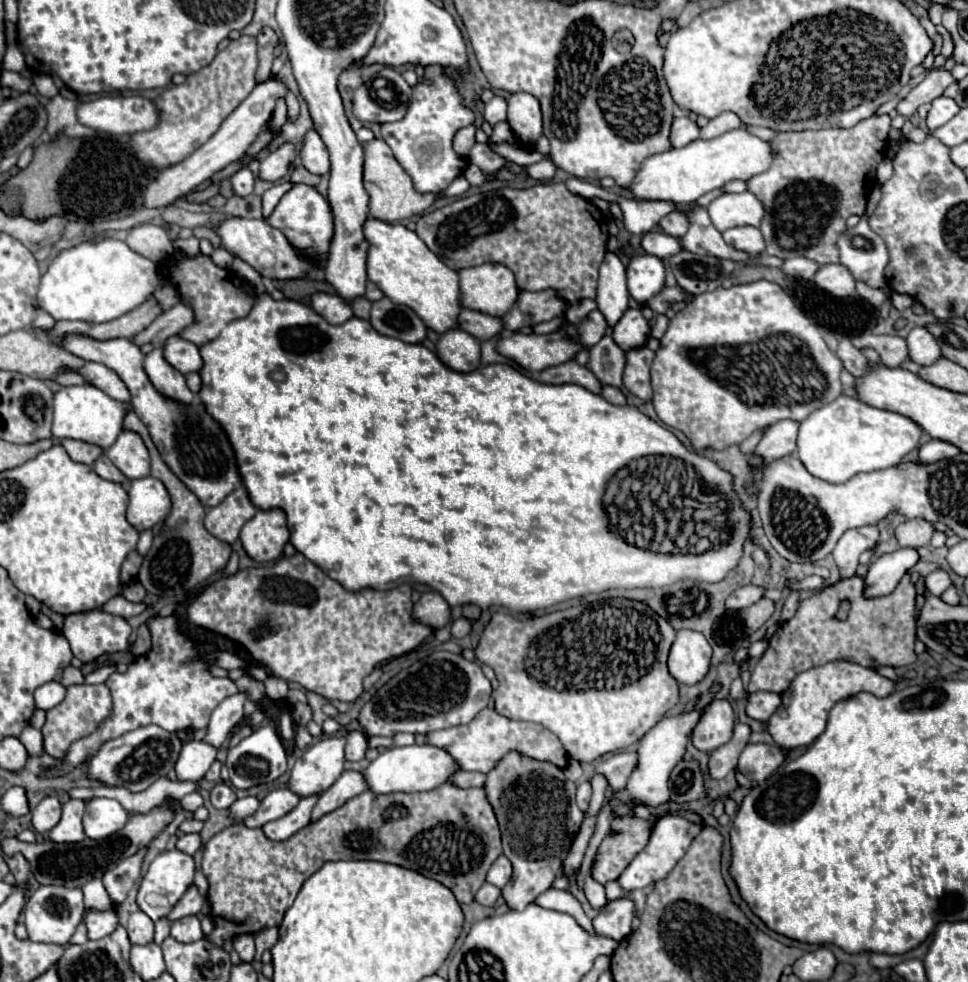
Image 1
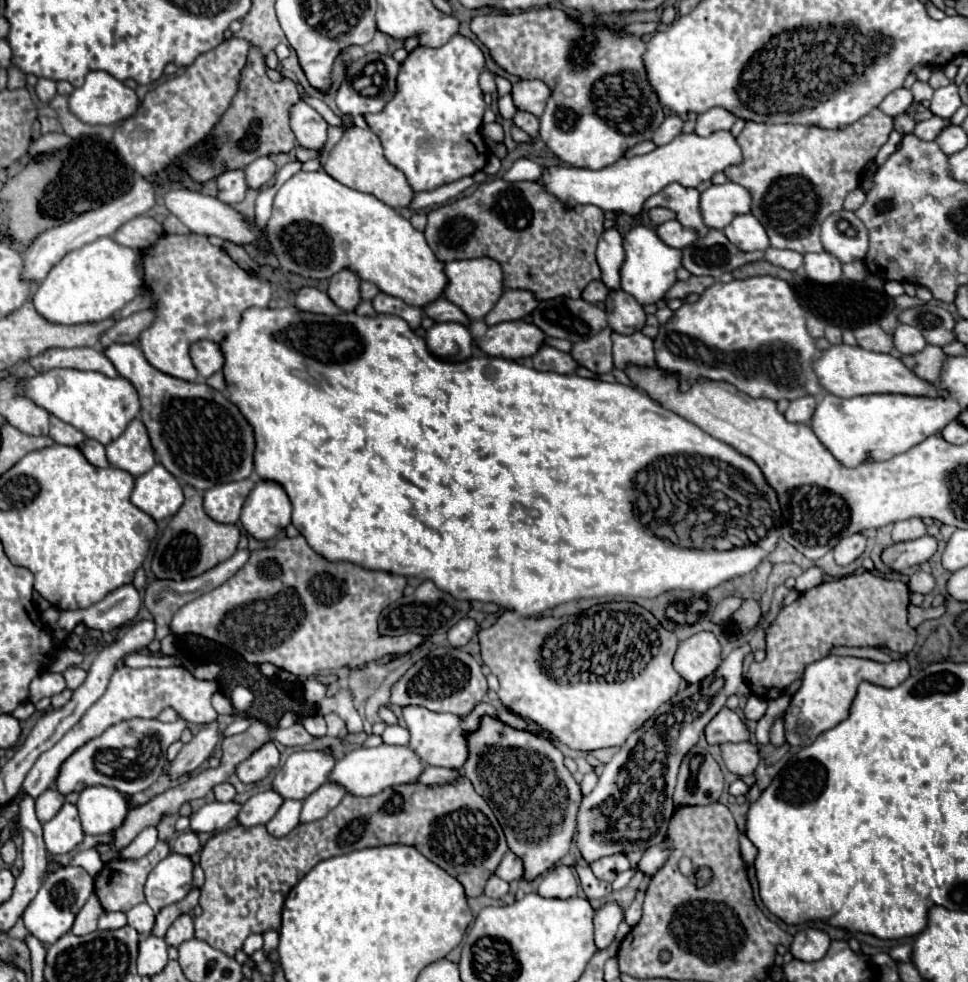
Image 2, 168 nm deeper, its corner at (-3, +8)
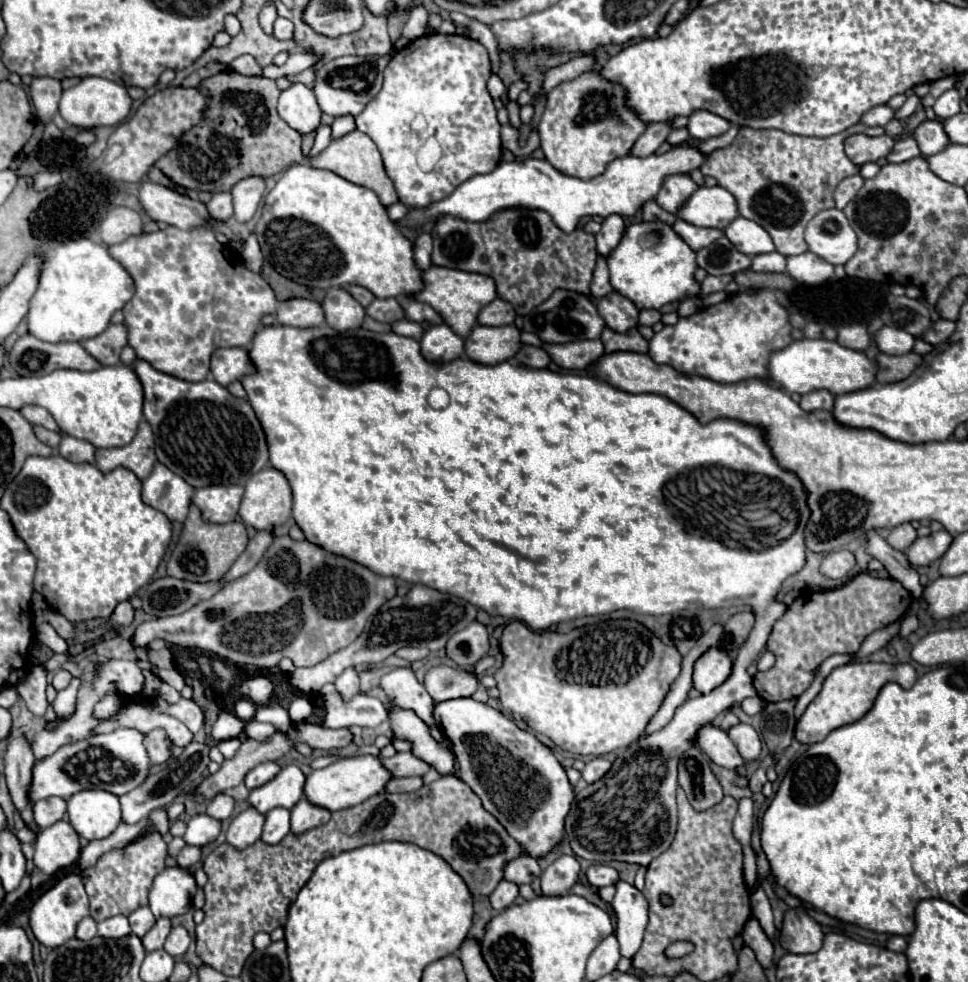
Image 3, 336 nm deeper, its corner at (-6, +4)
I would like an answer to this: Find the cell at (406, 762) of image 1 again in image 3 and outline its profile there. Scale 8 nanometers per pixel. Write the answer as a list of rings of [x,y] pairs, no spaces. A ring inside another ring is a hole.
[[[354,755],[354,757],[344,757],[324,769],[316,769],[308,775],[306,785],[304,785],[304,795],[310,803],[326,807],[330,811],[340,811],[346,807],[354,807],[370,799],[372,795],[378,795],[386,789],[388,781],[392,779],[392,771],[388,771],[380,757],[374,755]]]

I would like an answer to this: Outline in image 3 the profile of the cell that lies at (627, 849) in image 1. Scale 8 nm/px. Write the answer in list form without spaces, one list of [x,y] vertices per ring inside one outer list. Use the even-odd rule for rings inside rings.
[[[590,865],[586,877],[594,887],[606,887],[618,883],[618,871],[610,865]]]

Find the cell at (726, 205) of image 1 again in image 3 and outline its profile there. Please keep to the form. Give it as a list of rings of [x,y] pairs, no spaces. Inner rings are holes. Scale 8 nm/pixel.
[[[720,185],[700,187],[678,213],[680,219],[696,227],[708,227],[720,231],[724,231],[728,223],[732,223],[738,215],[740,213],[736,207],[736,197]]]

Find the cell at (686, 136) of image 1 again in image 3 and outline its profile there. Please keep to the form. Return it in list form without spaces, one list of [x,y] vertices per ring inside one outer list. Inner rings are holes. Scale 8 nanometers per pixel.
[[[650,123],[648,129],[644,131],[644,135],[632,147],[632,155],[636,155],[636,157],[652,155],[662,143],[666,143],[670,131],[672,131],[670,123]]]

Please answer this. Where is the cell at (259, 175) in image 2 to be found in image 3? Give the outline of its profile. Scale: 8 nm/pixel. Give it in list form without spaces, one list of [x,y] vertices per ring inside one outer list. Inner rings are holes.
[[[248,177],[236,183],[232,187],[232,199],[234,199],[234,217],[238,221],[248,221],[256,213],[260,199],[266,191],[266,179],[260,177]]]

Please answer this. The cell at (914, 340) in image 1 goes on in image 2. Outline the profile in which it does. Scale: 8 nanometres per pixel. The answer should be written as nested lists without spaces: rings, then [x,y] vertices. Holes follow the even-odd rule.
[[[897,325],[897,329],[893,331],[893,345],[899,353],[913,355],[917,351],[923,351],[927,343],[925,339],[921,339],[921,331],[917,331],[917,327]]]

